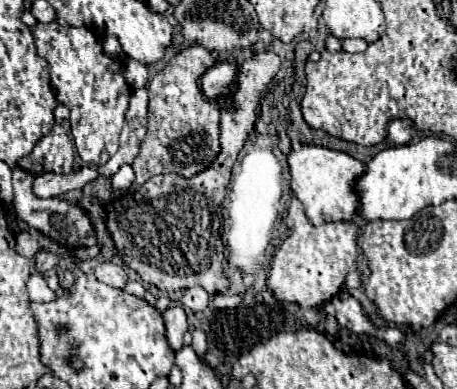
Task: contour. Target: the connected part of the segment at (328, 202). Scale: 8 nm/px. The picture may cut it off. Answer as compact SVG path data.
M299 145L291 149L287 163L291 171L291 189L295 197L303 203L305 215L313 225L323 225L329 221L357 223L357 219L361 219L359 193L355 189L357 179L365 173L365 165L361 161L327 147Z

